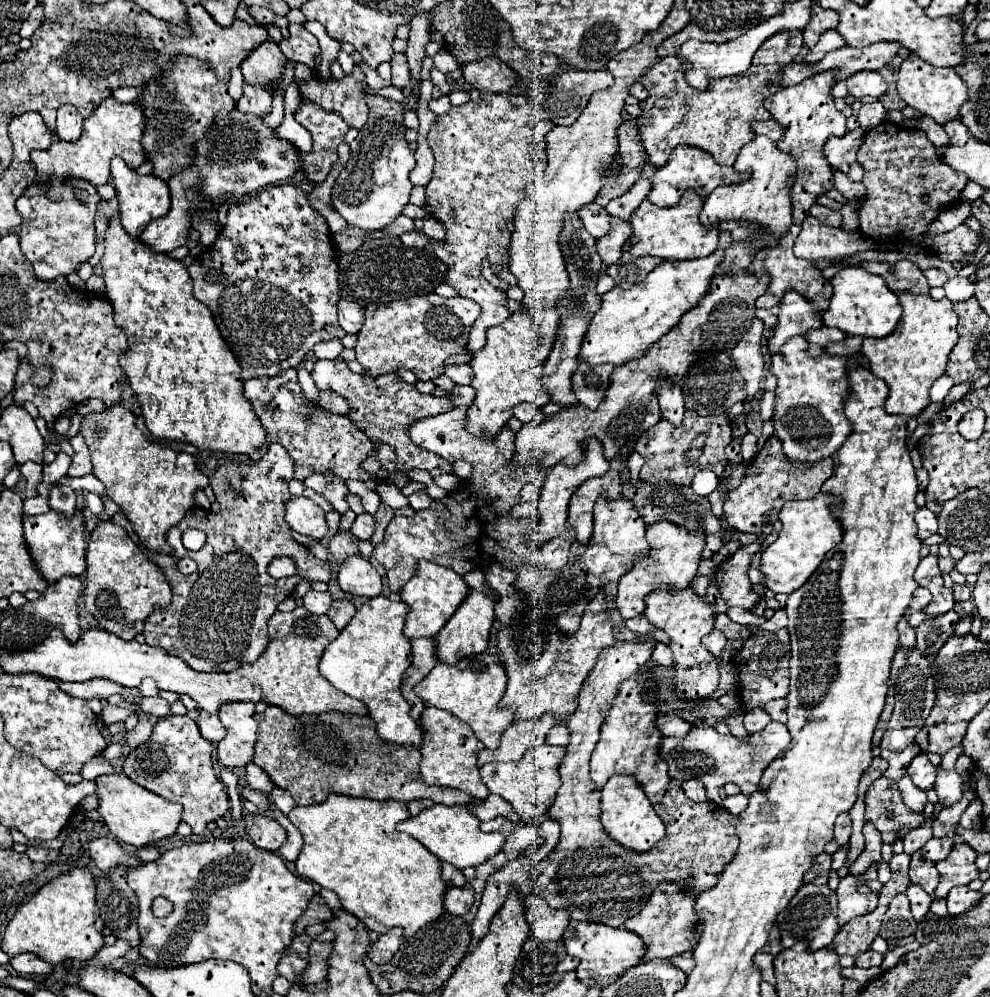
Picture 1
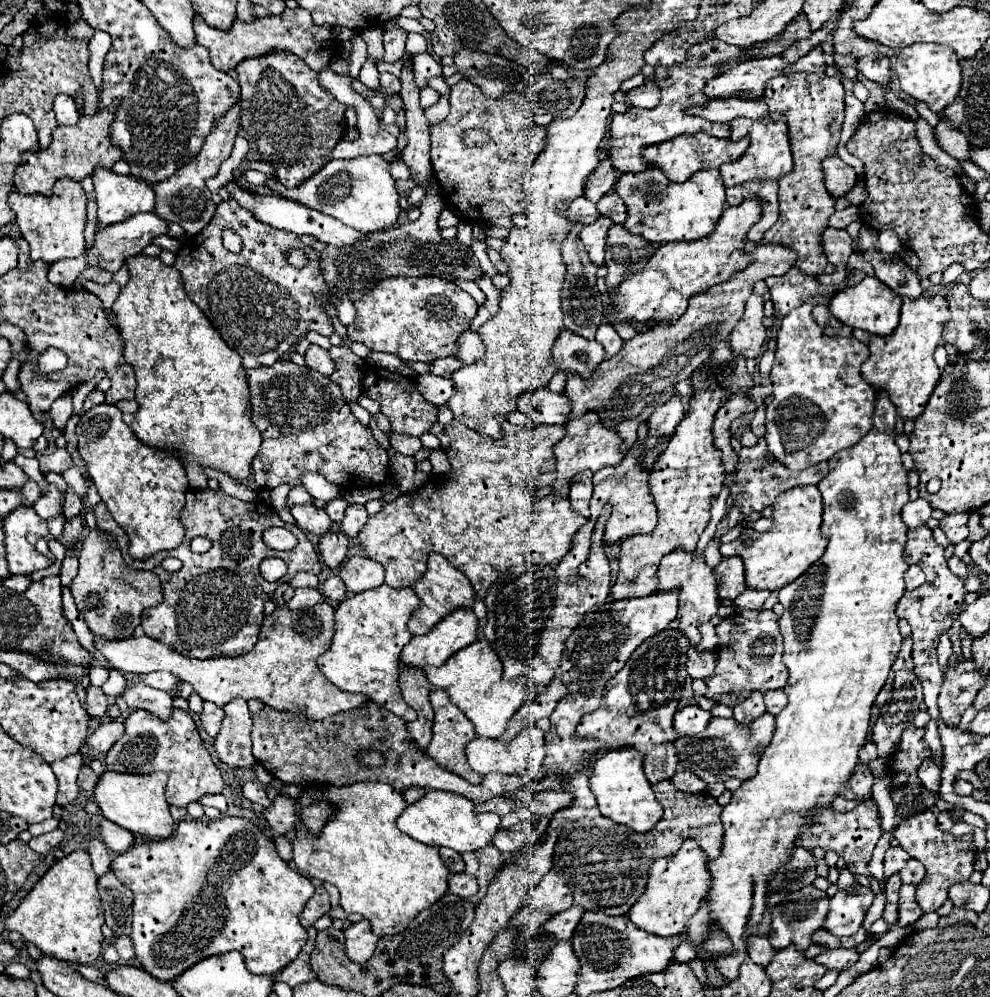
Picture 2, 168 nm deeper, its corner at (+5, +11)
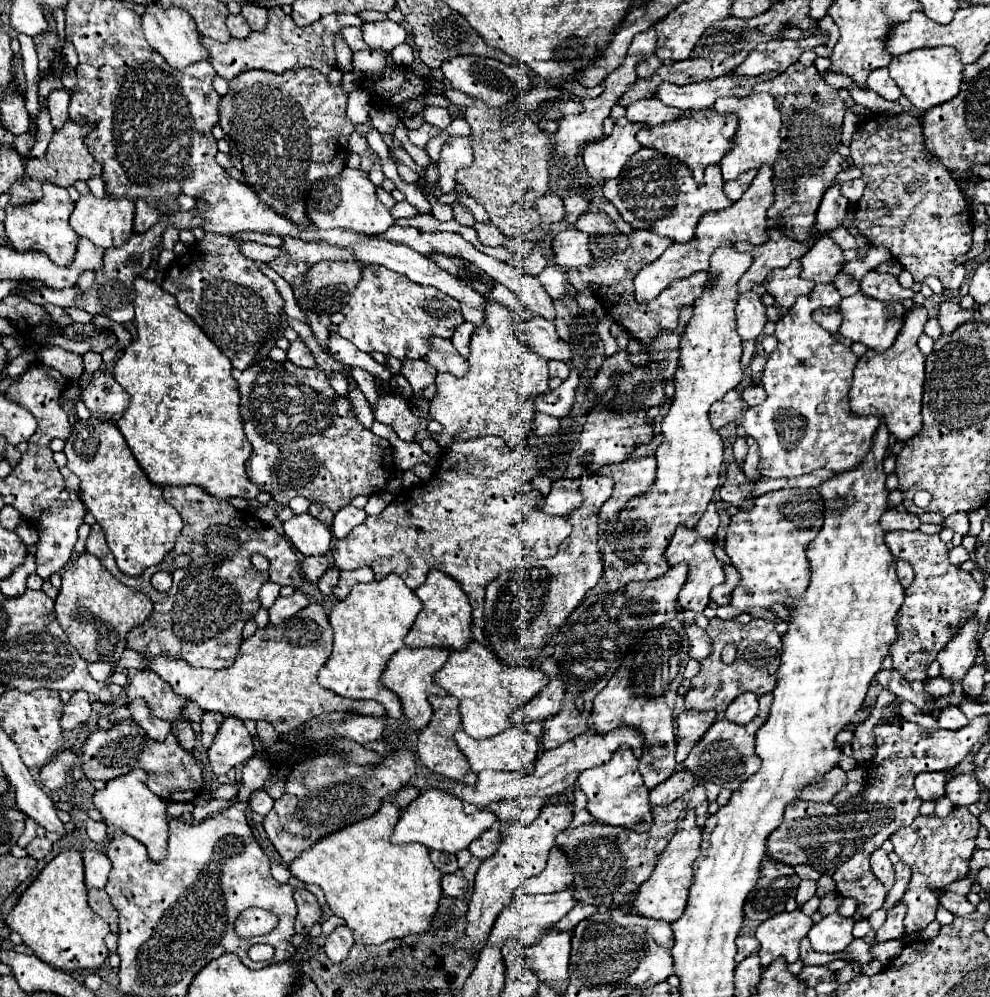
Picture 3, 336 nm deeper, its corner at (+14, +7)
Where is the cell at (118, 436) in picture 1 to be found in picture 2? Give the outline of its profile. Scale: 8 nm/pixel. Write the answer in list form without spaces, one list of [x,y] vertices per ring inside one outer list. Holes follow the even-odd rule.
[[[105,402],[79,416],[77,440],[79,454],[89,464],[89,476],[95,482],[101,500],[129,534],[129,554],[133,558],[147,558],[161,550],[177,548],[185,536],[179,512],[189,488],[177,452],[153,448],[141,442],[123,422],[121,410]]]

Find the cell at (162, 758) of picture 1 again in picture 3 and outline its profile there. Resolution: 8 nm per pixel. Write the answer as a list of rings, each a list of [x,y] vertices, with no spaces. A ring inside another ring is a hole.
[[[132,720],[114,724],[114,728],[110,728],[110,730],[100,730],[100,728],[94,730],[86,738],[86,742],[80,750],[80,768],[88,780],[104,780],[104,782],[118,778],[118,776],[126,774],[128,770],[142,768],[148,774],[146,786],[166,802],[170,802],[170,800],[172,802],[190,802],[204,790],[202,768],[196,764],[194,756],[178,744],[174,734],[170,734],[160,744],[160,742],[148,738],[144,734],[144,730],[138,724],[134,724]]]

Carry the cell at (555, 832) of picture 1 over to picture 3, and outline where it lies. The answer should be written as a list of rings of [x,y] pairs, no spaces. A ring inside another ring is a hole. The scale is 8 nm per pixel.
[[[490,828],[490,830],[486,830],[484,834],[480,834],[480,836],[468,846],[468,850],[470,850],[472,856],[484,860],[484,858],[490,858],[490,856],[496,852],[498,840],[500,840],[498,830],[496,830],[496,828]]]

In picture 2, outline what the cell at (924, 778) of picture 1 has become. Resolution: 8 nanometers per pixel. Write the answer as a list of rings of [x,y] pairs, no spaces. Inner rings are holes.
[[[923,760],[919,770],[917,770],[917,778],[921,780],[921,784],[927,790],[937,792],[939,790],[939,782],[941,782],[941,770],[933,764],[933,760]]]

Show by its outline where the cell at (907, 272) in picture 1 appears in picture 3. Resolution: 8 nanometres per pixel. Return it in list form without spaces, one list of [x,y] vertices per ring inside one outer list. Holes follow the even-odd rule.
[[[868,272],[862,278],[860,292],[876,300],[904,300],[914,296],[914,290],[902,288],[894,276],[878,274],[878,272]]]

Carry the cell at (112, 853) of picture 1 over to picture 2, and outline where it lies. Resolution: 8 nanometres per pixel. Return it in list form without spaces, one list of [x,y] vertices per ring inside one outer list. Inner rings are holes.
[[[93,838],[89,842],[89,848],[87,848],[91,860],[93,860],[93,870],[97,876],[103,876],[109,868],[111,868],[111,858],[109,858],[109,852],[107,852],[107,846],[99,840],[99,838]]]

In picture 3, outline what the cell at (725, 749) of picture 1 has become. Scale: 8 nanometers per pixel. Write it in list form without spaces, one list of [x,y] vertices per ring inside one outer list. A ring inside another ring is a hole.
[[[758,716],[748,724],[734,724],[730,720],[718,720],[710,726],[704,738],[692,748],[690,756],[686,758],[684,766],[700,780],[700,782],[714,782],[722,788],[736,790],[744,780],[754,776],[760,770],[760,758],[754,752],[754,738],[758,728],[764,724]]]

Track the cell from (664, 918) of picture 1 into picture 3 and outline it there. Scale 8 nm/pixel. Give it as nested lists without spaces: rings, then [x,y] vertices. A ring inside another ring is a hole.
[[[686,808],[678,816],[678,832],[666,846],[652,876],[640,886],[640,892],[632,904],[636,914],[646,916],[646,918],[666,920],[666,922],[674,922],[682,916],[682,912],[686,908],[686,900],[688,900],[688,888],[692,882],[692,862],[700,854],[700,842],[702,842],[702,828],[696,824],[694,810]]]

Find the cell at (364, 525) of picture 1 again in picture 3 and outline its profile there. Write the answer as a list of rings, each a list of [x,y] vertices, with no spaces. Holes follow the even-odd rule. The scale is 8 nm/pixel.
[[[344,506],[342,510],[338,510],[334,514],[334,522],[332,522],[332,532],[334,538],[346,538],[350,534],[350,530],[358,524],[362,524],[366,520],[366,512],[358,510],[354,506]]]

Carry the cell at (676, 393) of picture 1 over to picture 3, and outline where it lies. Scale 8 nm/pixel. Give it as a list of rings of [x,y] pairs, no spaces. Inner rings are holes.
[[[654,436],[648,444],[638,444],[624,462],[612,464],[608,468],[600,468],[600,476],[614,478],[614,492],[612,496],[602,504],[600,518],[610,520],[616,518],[620,508],[628,504],[630,498],[636,494],[648,490],[656,476],[656,458],[654,450],[662,442],[662,436]]]

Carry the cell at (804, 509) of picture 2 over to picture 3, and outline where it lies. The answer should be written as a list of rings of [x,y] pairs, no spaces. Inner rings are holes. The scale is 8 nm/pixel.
[[[786,488],[776,492],[766,492],[754,500],[752,510],[736,512],[728,526],[728,536],[724,542],[724,550],[730,556],[732,564],[740,572],[740,584],[732,592],[732,606],[740,610],[750,608],[772,608],[774,604],[792,606],[800,596],[804,596],[810,582],[810,568],[806,560],[806,548],[816,538],[824,524],[824,500],[816,488]]]

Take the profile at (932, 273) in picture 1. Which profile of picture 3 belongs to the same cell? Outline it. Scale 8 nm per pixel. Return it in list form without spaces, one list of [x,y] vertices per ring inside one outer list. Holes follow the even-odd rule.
[[[908,112],[896,116],[874,114],[868,120],[860,122],[852,134],[850,152],[854,166],[862,170],[862,180],[866,182],[866,190],[858,200],[854,214],[854,224],[858,230],[868,238],[870,244],[888,248],[890,254],[902,264],[902,268],[914,276],[914,282],[936,276],[942,280],[944,288],[958,290],[966,278],[966,268],[964,264],[954,264],[954,258],[966,254],[972,246],[970,208],[950,172],[938,160],[926,158],[922,122]]]

